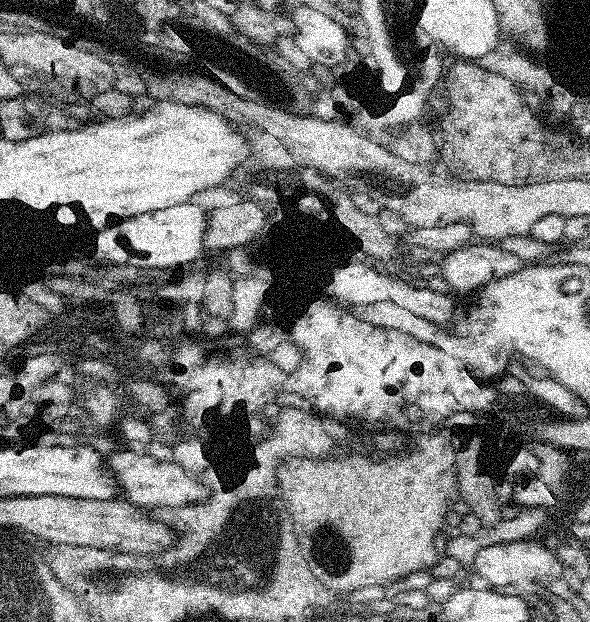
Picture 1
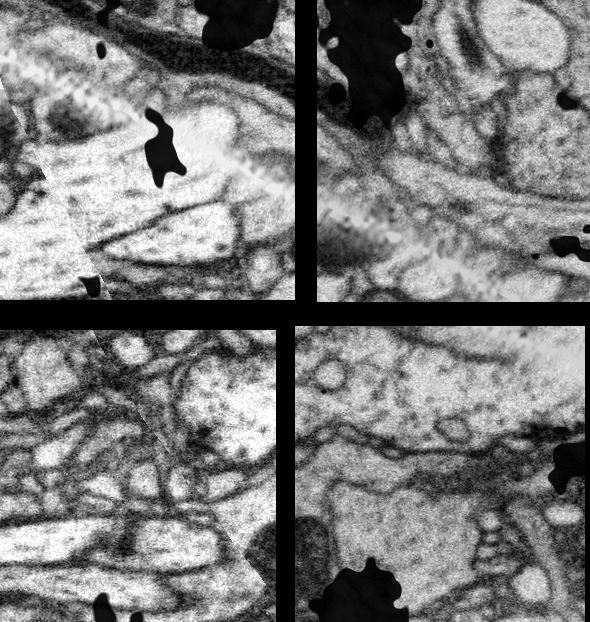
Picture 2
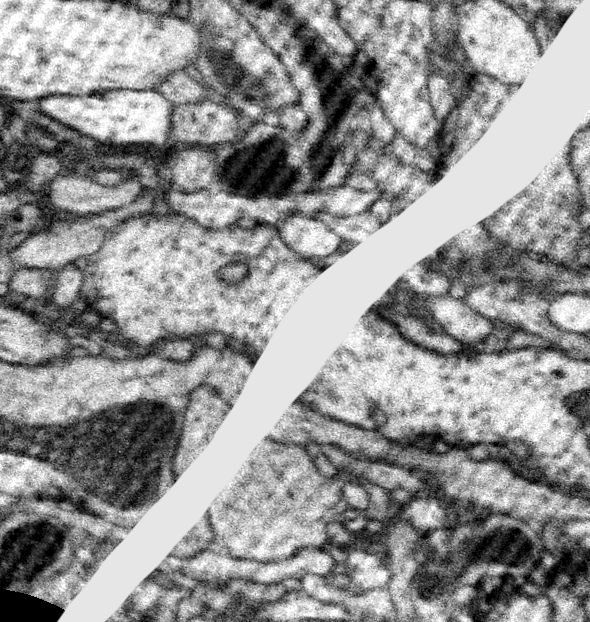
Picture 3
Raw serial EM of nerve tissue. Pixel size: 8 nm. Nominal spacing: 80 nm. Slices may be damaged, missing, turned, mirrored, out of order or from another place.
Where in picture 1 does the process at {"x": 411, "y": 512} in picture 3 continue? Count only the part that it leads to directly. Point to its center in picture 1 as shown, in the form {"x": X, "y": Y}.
{"x": 533, "y": 490}

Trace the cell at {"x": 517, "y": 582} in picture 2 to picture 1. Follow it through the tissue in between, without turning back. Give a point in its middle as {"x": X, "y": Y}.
{"x": 508, "y": 561}

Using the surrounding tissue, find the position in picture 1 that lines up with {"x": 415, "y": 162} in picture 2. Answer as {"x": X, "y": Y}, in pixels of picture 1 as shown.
{"x": 345, "y": 143}

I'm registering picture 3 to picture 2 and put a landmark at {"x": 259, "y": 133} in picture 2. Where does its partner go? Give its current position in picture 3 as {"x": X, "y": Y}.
{"x": 248, "y": 57}

